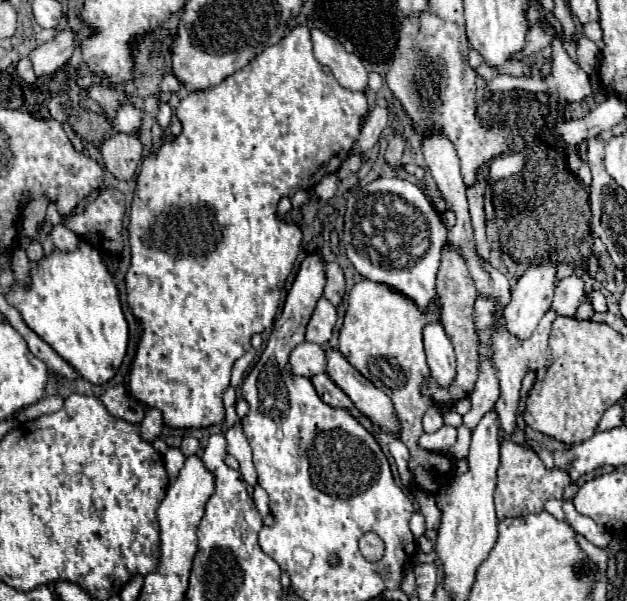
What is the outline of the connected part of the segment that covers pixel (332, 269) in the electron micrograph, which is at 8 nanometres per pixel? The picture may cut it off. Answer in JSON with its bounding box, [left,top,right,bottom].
[323,262,344,307]

